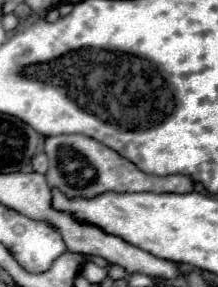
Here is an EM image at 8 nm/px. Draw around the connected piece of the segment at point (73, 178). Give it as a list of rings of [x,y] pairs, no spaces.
[[[63,134],[47,138],[45,154],[49,156],[49,170],[45,174],[49,188],[61,190],[67,198],[85,196],[95,198],[103,192],[175,192],[187,194],[193,192],[193,178],[185,174],[171,174],[171,176],[153,176],[141,172],[133,162],[119,156],[109,146],[97,142],[95,138],[81,136],[81,134]]]

